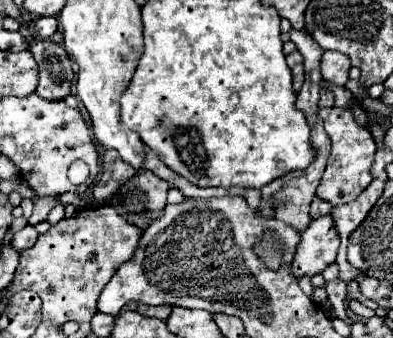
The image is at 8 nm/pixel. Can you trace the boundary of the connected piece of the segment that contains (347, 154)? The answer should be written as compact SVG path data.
M327 107L319 109L319 117L323 119L325 131L331 139L331 155L325 167L325 173L321 177L321 183L317 187L317 195L331 205L343 205L359 197L359 193L369 185L371 173L369 167L373 163L373 155L377 151L377 145L373 141L373 135L367 127L361 127L355 123L353 113L349 109L341 107Z

